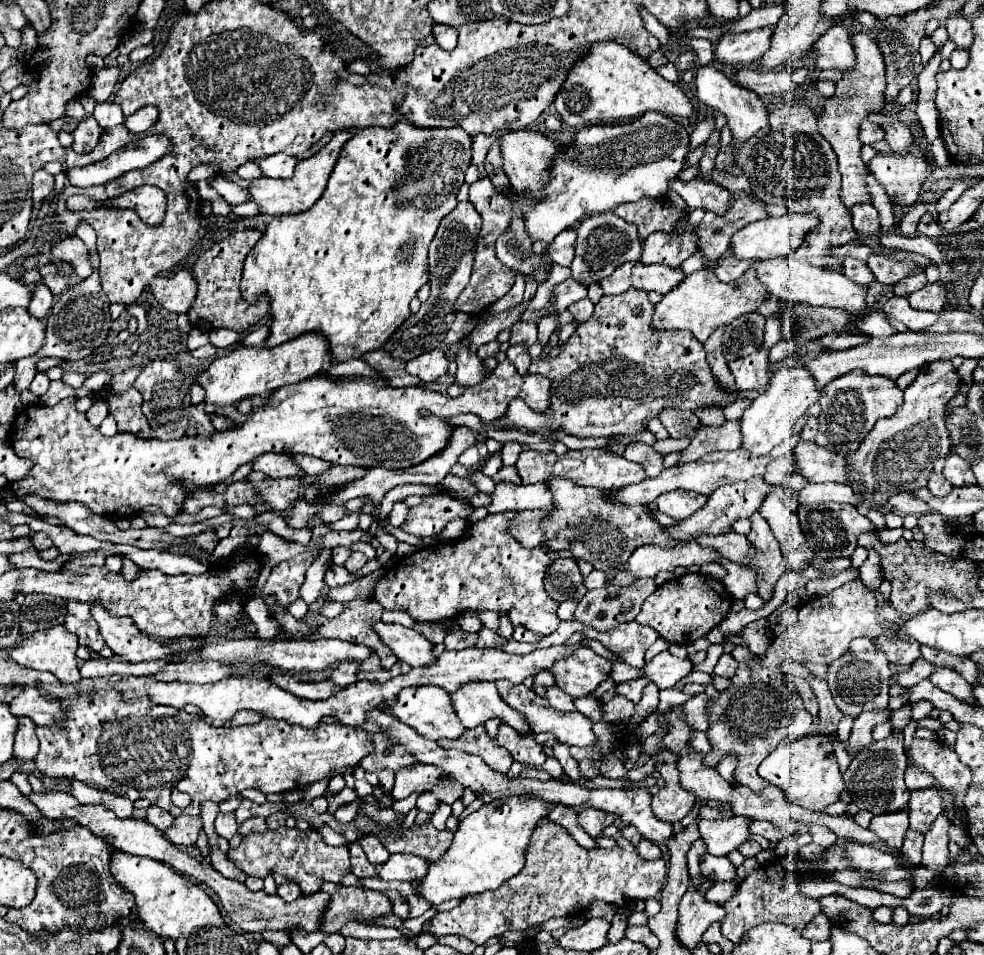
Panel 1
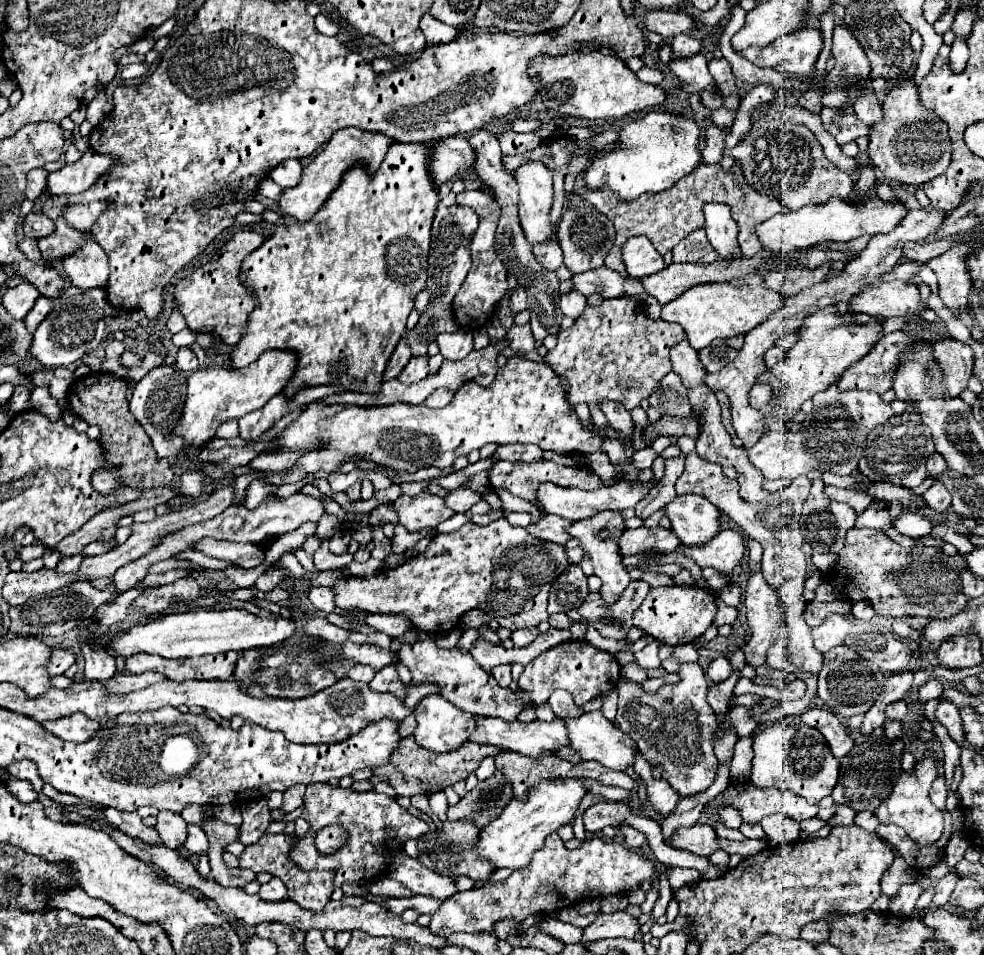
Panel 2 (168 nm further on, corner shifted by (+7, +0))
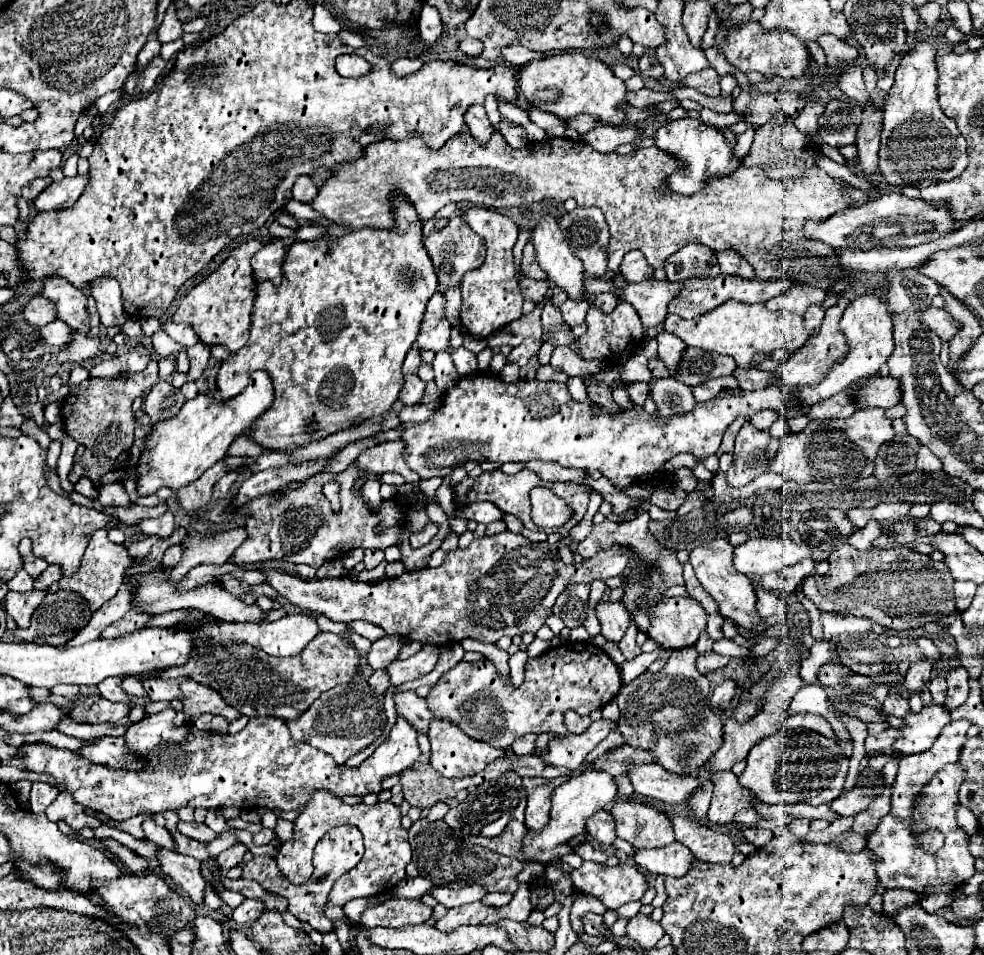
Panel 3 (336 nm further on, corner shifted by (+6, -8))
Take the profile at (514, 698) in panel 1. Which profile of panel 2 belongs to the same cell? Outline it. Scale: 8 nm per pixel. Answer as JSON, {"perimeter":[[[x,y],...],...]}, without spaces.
{"perimeter":[[[601,710],[595,712],[585,712],[579,718],[573,720],[565,720],[567,730],[569,730],[569,738],[571,738],[571,748],[577,750],[583,760],[595,760],[599,764],[603,764],[609,770],[621,770],[625,772],[629,766],[633,766],[635,756],[639,754],[637,744],[631,736],[627,736],[625,732],[621,732],[615,724],[611,724]]]}

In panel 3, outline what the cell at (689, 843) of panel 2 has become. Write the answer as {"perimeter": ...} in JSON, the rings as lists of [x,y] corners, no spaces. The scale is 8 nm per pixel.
{"perimeter":[[[672,842],[664,848],[636,850],[634,858],[640,868],[654,872],[654,874],[674,876],[674,878],[684,876],[696,862],[696,856],[680,842]]]}

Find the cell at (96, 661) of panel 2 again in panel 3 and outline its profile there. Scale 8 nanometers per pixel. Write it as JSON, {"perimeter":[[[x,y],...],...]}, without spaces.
{"perimeter":[[[106,678],[96,688],[108,700],[126,700],[126,702],[130,702],[130,696],[126,696],[126,692],[120,688],[120,678]]]}

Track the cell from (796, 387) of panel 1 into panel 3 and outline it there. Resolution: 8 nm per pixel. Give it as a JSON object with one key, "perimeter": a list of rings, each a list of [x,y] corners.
{"perimeter":[[[866,294],[866,296],[860,296],[860,298],[854,298],[848,304],[848,308],[844,310],[842,318],[840,318],[840,330],[846,338],[848,352],[844,354],[844,358],[836,360],[828,368],[826,378],[822,382],[818,382],[814,386],[802,386],[800,388],[800,402],[802,402],[804,408],[810,408],[810,406],[838,394],[840,390],[848,388],[850,384],[876,374],[882,368],[882,364],[888,360],[888,356],[892,354],[892,348],[894,348],[892,318],[890,318],[882,298],[878,298],[878,296]]]}

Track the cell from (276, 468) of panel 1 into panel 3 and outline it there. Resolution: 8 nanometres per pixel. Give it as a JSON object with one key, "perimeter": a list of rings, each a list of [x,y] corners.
{"perimeter":[[[382,442],[372,448],[366,448],[350,466],[360,468],[368,474],[384,474],[384,472],[398,472],[404,476],[404,480],[412,486],[420,484],[420,478],[416,472],[408,470],[404,458],[404,444],[402,442]]]}

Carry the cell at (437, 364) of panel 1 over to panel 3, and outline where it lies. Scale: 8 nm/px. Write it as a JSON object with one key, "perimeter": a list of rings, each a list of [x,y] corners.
{"perimeter":[[[406,374],[398,400],[410,406],[410,404],[418,404],[422,394],[424,394],[424,382],[416,374]]]}

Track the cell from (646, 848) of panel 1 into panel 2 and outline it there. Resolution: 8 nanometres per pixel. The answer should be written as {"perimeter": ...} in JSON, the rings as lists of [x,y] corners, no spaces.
{"perimeter":[[[621,824],[619,828],[621,828],[621,832],[625,834],[625,842],[627,842],[629,848],[639,848],[639,846],[643,846],[643,844],[647,842],[645,834],[639,832],[639,830],[635,830],[635,828],[631,828],[629,824]]]}

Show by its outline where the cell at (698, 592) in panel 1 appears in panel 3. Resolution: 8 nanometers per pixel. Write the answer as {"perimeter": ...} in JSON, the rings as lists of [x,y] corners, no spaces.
{"perimeter":[[[664,598],[654,608],[650,608],[648,620],[650,620],[650,626],[648,626],[646,634],[652,640],[656,640],[662,648],[678,650],[678,648],[694,646],[698,642],[698,636],[706,630],[708,614],[700,606],[700,602],[696,602],[694,598]]]}

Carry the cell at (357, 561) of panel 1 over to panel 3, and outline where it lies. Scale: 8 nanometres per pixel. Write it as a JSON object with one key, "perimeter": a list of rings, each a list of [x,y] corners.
{"perimeter":[[[372,548],[364,550],[364,564],[366,564],[368,570],[376,568],[382,560],[384,560],[384,552],[382,550],[372,550]]]}

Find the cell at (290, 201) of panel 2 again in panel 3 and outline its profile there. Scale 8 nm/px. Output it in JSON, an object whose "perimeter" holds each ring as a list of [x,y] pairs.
{"perimeter":[[[460,132],[452,136],[440,150],[428,148],[420,138],[410,140],[380,140],[362,150],[362,156],[354,162],[342,162],[330,178],[324,180],[324,184],[318,188],[316,198],[310,202],[310,206],[324,216],[326,220],[334,222],[340,228],[358,230],[364,226],[372,228],[390,228],[392,226],[392,208],[388,204],[388,196],[396,192],[404,192],[408,200],[412,200],[418,216],[422,220],[432,218],[444,204],[448,202],[472,202],[486,208],[508,208],[508,206],[528,206],[542,200],[556,200],[564,202],[570,198],[576,198],[578,206],[598,206],[606,222],[610,226],[610,246],[608,246],[608,270],[618,272],[620,262],[626,252],[632,248],[642,248],[646,260],[654,268],[664,268],[664,262],[668,256],[678,252],[686,244],[702,242],[714,252],[724,248],[736,248],[748,264],[752,264],[756,278],[760,280],[778,280],[778,278],[792,278],[802,284],[818,286],[818,288],[830,288],[836,280],[844,274],[840,268],[836,268],[836,260],[832,260],[834,248],[812,242],[812,246],[798,246],[798,232],[804,224],[804,220],[826,220],[834,212],[848,208],[852,204],[864,204],[864,196],[852,188],[846,182],[838,182],[830,178],[820,168],[806,170],[804,176],[794,180],[770,180],[766,174],[752,166],[740,166],[732,174],[724,178],[712,180],[708,186],[704,186],[698,194],[692,196],[676,196],[676,194],[660,194],[660,184],[668,172],[676,168],[676,162],[666,152],[660,152],[656,146],[634,150],[628,154],[602,154],[596,152],[592,146],[580,140],[570,138],[552,138],[538,144],[530,144],[520,150],[512,150],[504,138],[494,132],[492,140],[484,146],[476,144],[472,134]]]}

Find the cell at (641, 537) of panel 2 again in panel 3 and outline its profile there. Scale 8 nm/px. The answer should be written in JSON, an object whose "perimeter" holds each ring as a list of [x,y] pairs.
{"perimeter":[[[504,530],[480,540],[474,538],[468,548],[446,552],[438,568],[426,566],[374,584],[350,580],[348,576],[302,580],[276,568],[262,568],[260,572],[266,576],[266,584],[276,588],[280,596],[286,596],[304,610],[326,614],[334,622],[366,620],[382,626],[386,634],[400,634],[420,644],[446,646],[468,636],[482,642],[496,642],[502,636],[512,638],[524,632],[538,632],[552,614],[558,594],[568,584],[620,576],[632,558],[636,558],[632,548],[614,544],[590,560],[564,564],[554,544],[530,542],[522,534]]]}

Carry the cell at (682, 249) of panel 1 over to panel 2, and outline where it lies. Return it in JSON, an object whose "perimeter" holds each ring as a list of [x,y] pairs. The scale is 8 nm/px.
{"perimeter":[[[645,236],[627,240],[621,250],[621,256],[623,256],[623,264],[629,272],[629,276],[633,276],[633,278],[651,276],[653,272],[659,272],[665,268],[661,254],[655,252],[653,244]]]}

